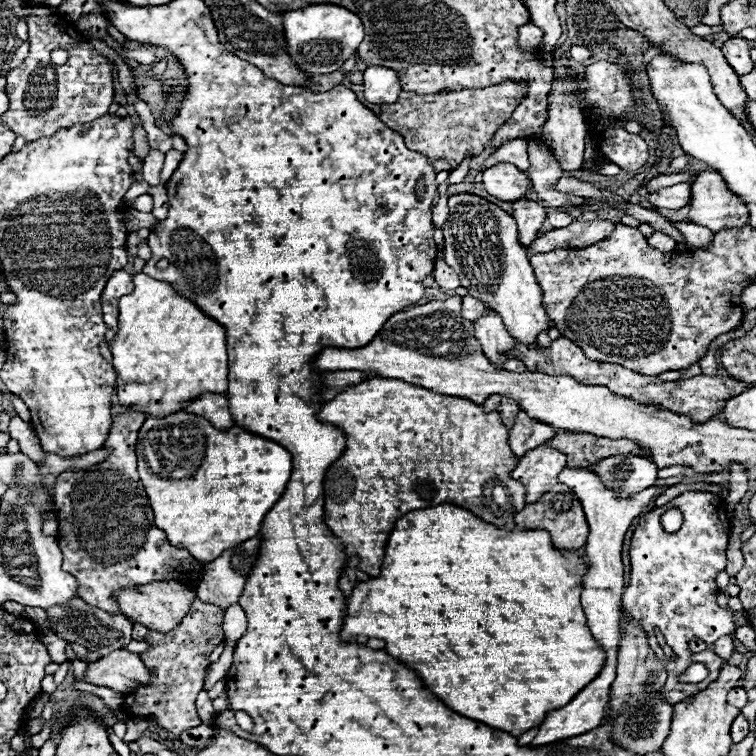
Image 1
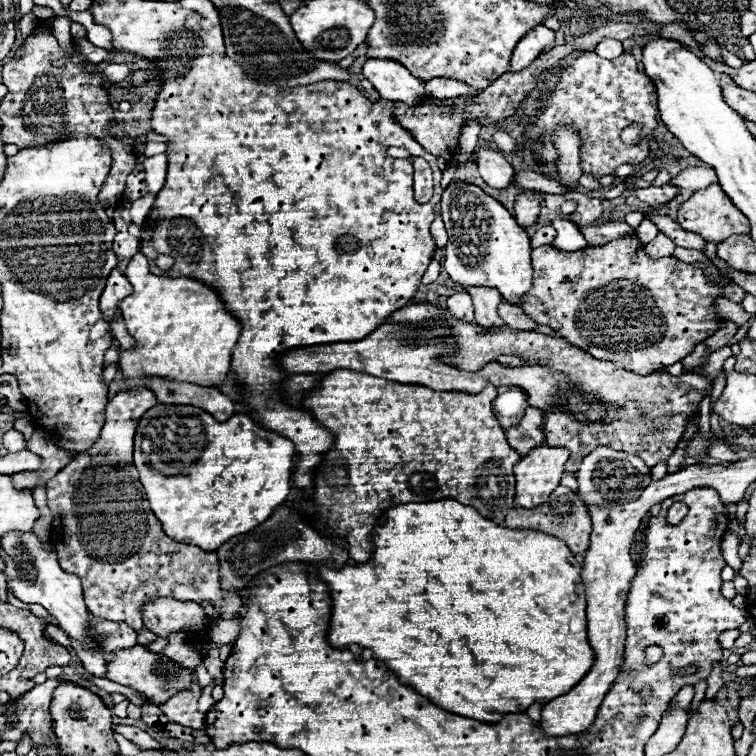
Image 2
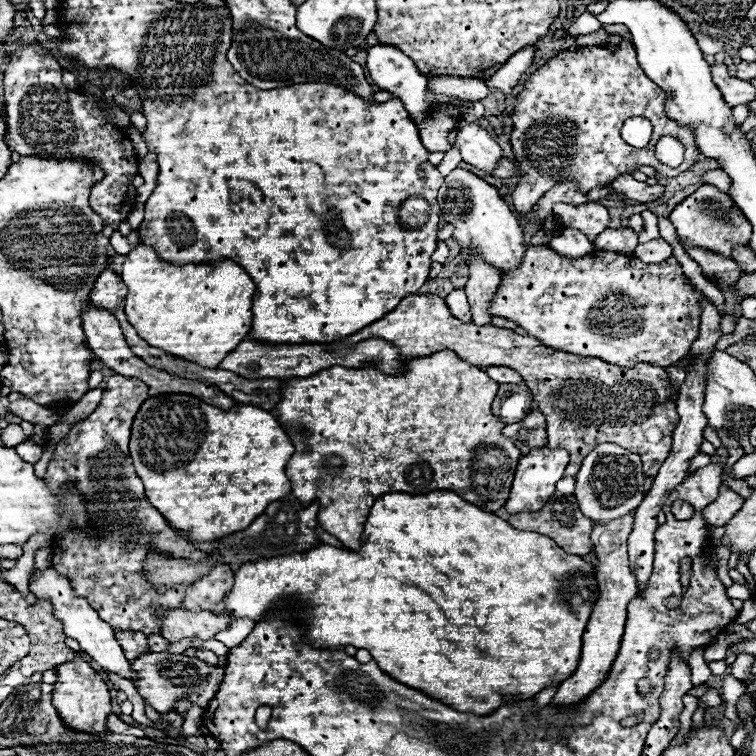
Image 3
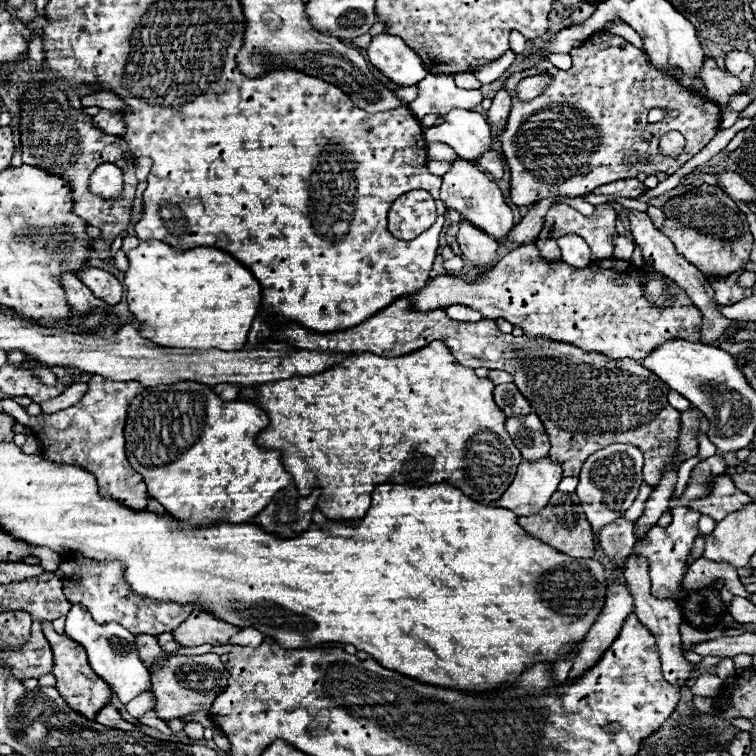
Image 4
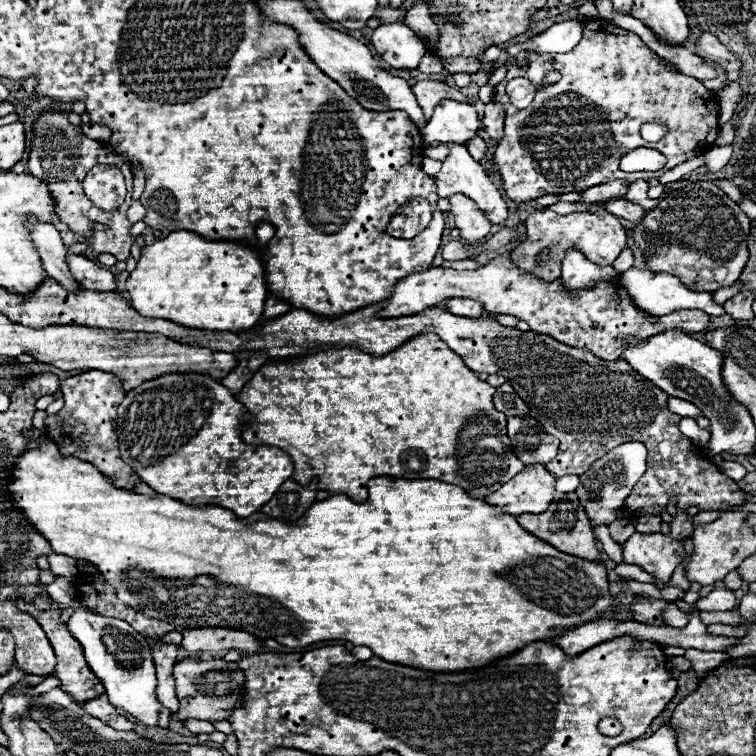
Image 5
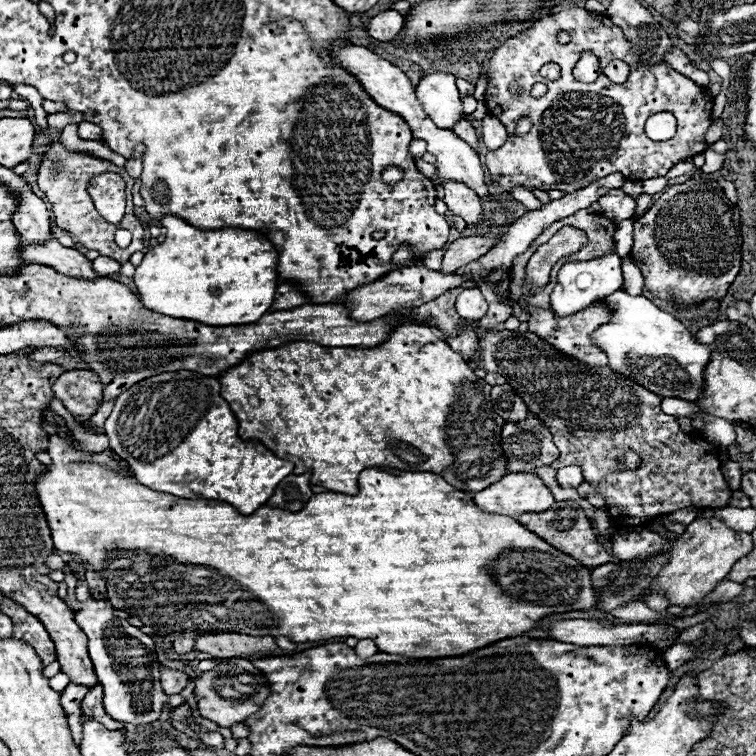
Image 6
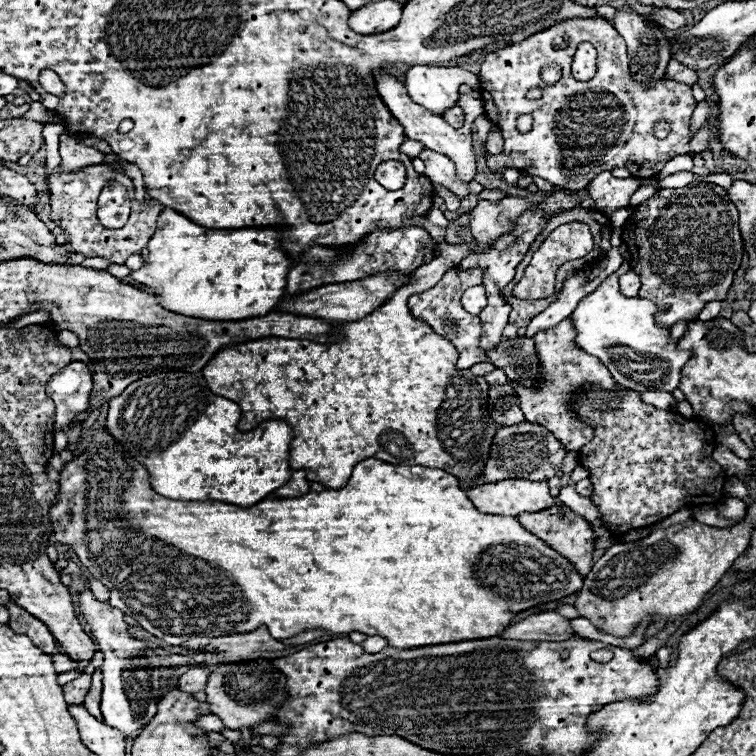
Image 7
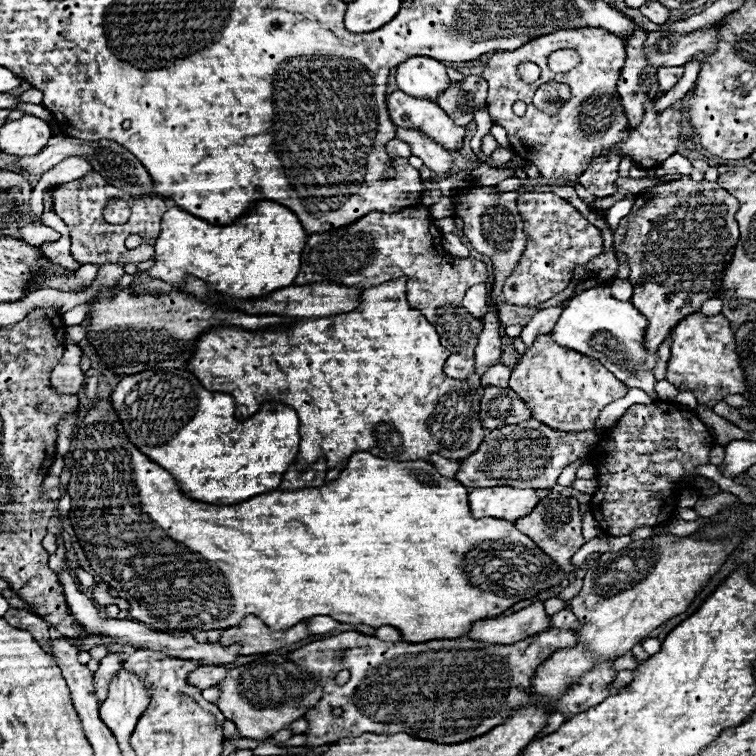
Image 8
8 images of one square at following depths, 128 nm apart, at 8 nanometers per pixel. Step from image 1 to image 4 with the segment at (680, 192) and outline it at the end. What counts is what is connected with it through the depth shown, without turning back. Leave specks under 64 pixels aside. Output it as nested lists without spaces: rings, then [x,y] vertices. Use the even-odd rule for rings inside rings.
[[[616,180],[614,184],[606,184],[602,188],[594,188],[594,194],[602,196],[622,196],[622,198],[636,198],[644,190],[644,184],[640,180]]]

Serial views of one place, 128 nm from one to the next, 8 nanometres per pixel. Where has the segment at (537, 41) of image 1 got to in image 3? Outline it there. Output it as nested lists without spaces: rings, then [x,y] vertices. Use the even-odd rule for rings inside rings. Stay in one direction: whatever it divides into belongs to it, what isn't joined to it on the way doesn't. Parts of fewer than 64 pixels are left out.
[[[522,48],[520,52],[516,52],[512,58],[508,58],[502,68],[490,76],[486,80],[488,86],[492,88],[500,88],[504,94],[510,94],[512,88],[518,84],[520,76],[526,72],[526,68],[532,64],[532,58],[534,58],[534,48]]]

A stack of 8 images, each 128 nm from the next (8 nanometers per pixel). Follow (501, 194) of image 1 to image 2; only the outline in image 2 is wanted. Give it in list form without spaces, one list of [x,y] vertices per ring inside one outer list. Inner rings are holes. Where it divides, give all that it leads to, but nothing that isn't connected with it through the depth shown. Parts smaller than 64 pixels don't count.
[[[478,146],[474,150],[474,164],[480,170],[480,176],[492,186],[492,188],[508,188],[514,180],[514,168],[506,162],[506,158],[490,148],[490,146]]]

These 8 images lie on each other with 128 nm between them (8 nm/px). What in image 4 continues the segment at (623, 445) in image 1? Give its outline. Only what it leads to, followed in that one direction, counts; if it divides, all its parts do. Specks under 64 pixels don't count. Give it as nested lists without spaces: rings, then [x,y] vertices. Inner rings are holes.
[[[398,298],[392,302],[388,308],[382,312],[376,312],[368,320],[364,320],[358,326],[352,326],[342,332],[326,332],[318,334],[312,332],[300,324],[286,324],[274,332],[276,342],[286,342],[294,348],[308,350],[308,352],[354,352],[354,350],[364,350],[372,352],[376,356],[400,356],[400,354],[410,354],[418,348],[424,348],[432,340],[444,340],[446,346],[452,350],[452,354],[458,358],[460,364],[468,368],[488,368],[488,370],[506,370],[508,374],[514,376],[514,384],[522,392],[522,396],[530,402],[532,410],[540,416],[546,434],[550,436],[550,458],[562,466],[562,476],[578,476],[582,464],[586,458],[598,448],[604,448],[606,444],[614,442],[626,442],[634,444],[644,452],[644,482],[650,484],[652,488],[660,482],[662,470],[670,466],[674,460],[674,454],[678,452],[678,434],[680,434],[680,412],[674,410],[668,400],[668,388],[654,376],[652,372],[646,372],[640,362],[622,358],[622,360],[610,360],[602,356],[600,352],[586,352],[574,344],[550,340],[550,338],[528,338],[528,336],[512,336],[504,334],[498,330],[494,320],[478,320],[478,322],[458,322],[450,320],[446,312],[440,310],[430,310],[430,312],[414,312],[408,310],[408,298]]]

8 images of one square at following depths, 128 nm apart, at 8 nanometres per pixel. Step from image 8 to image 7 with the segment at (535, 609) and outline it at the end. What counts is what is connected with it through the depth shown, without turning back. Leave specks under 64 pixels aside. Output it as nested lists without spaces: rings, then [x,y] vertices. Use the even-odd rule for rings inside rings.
[[[538,612],[506,626],[498,636],[504,640],[564,640],[574,630],[568,620],[556,612]]]

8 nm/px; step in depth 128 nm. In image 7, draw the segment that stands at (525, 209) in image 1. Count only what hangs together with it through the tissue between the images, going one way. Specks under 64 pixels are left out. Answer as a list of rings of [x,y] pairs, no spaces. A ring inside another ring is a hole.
[[[582,18],[582,20],[564,20],[562,24],[556,24],[554,28],[546,28],[528,40],[522,40],[518,44],[504,46],[492,54],[486,56],[482,62],[480,72],[480,92],[484,100],[484,114],[500,128],[504,136],[504,150],[498,156],[488,156],[488,168],[492,172],[500,172],[500,168],[510,166],[528,172],[530,176],[540,176],[548,180],[552,186],[576,192],[586,188],[586,184],[606,168],[620,168],[628,166],[634,178],[652,178],[656,176],[664,164],[676,156],[676,154],[688,154],[688,142],[690,136],[690,118],[696,108],[696,98],[692,96],[692,88],[688,84],[672,82],[662,78],[658,84],[652,86],[640,86],[630,76],[630,60],[626,56],[626,42],[622,36],[614,30],[614,26],[604,18]],[[580,42],[590,42],[598,50],[596,58],[596,76],[588,82],[580,82],[572,76],[572,58],[576,54],[576,48]],[[544,64],[558,64],[562,68],[562,80],[554,86],[546,86],[540,80],[540,68]],[[532,88],[542,90],[542,98],[528,100],[526,94]],[[520,114],[532,114],[532,130],[530,132],[518,132],[516,120]],[[658,122],[670,124],[670,134],[666,138],[654,136],[654,126]]]

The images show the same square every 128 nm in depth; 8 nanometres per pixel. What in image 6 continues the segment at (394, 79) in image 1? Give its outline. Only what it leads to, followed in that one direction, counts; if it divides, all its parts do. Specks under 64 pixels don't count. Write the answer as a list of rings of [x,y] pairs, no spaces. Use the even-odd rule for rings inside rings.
[[[382,10],[366,22],[366,30],[378,42],[392,42],[398,38],[404,24],[404,16],[396,10]]]

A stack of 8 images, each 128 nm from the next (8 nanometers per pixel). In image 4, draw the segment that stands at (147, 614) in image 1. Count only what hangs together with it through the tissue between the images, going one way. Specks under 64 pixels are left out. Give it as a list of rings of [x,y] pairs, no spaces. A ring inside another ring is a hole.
[[[192,612],[172,634],[180,646],[202,646],[202,644],[228,644],[228,640],[238,634],[242,628],[234,628],[232,624],[222,624],[214,620],[208,612]]]

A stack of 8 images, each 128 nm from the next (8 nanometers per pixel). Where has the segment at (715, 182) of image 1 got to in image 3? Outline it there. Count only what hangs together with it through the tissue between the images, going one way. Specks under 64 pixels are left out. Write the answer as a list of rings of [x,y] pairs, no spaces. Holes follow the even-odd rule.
[[[710,184],[700,186],[692,196],[684,198],[670,212],[670,222],[676,226],[678,236],[682,240],[686,240],[690,246],[706,248],[706,250],[722,254],[726,258],[732,258],[732,250],[736,246],[748,246],[750,236],[752,236],[752,226],[746,220],[746,216],[742,214],[742,210],[734,204],[734,200]]]

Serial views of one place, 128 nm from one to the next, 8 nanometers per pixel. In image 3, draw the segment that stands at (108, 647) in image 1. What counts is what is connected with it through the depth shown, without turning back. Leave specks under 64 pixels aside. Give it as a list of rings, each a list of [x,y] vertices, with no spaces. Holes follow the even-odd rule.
[[[116,630],[116,638],[118,638],[128,660],[136,660],[138,656],[150,652],[146,636],[142,632],[118,632]]]

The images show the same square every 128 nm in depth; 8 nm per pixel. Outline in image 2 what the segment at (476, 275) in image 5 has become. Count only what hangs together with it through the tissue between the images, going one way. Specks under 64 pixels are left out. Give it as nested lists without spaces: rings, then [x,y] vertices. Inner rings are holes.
[[[636,236],[612,240],[604,246],[588,246],[578,252],[540,246],[532,250],[532,270],[532,288],[514,306],[536,324],[554,330],[556,338],[564,338],[594,358],[610,360],[630,372],[656,372],[682,362],[694,350],[694,344],[712,336],[722,322],[712,308],[714,298],[722,292],[704,278],[702,268],[684,264],[674,256],[670,260],[650,260],[642,254],[642,244]]]

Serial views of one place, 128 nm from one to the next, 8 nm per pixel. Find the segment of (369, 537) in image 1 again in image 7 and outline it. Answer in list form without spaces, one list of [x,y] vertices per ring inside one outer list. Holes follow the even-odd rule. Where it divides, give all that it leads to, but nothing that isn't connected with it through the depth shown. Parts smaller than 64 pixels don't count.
[[[440,242],[438,244],[438,254],[434,256],[432,262],[424,264],[422,268],[416,268],[410,276],[410,280],[398,288],[384,304],[380,304],[374,312],[370,312],[366,318],[356,320],[356,322],[344,322],[344,324],[336,324],[334,326],[334,334],[338,336],[336,342],[332,342],[328,346],[326,344],[318,344],[318,342],[310,342],[310,340],[298,340],[298,338],[278,338],[278,336],[266,336],[260,340],[248,340],[242,344],[232,344],[228,348],[218,350],[210,362],[202,368],[202,376],[208,382],[208,388],[214,394],[220,394],[228,400],[234,400],[240,408],[242,408],[242,418],[238,422],[238,428],[248,432],[252,428],[256,428],[262,420],[272,420],[272,418],[282,418],[288,424],[292,424],[294,428],[294,442],[290,448],[290,466],[292,470],[306,470],[310,476],[306,476],[312,482],[322,482],[328,488],[342,488],[342,484],[346,484],[346,480],[350,478],[350,472],[354,468],[354,464],[358,464],[364,458],[378,458],[382,462],[392,462],[398,466],[426,466],[426,468],[440,468],[448,474],[454,474],[462,484],[460,486],[470,486],[474,478],[480,476],[482,472],[482,464],[486,462],[486,456],[490,452],[490,444],[494,438],[494,432],[498,432],[498,424],[494,424],[486,412],[486,380],[482,376],[474,376],[470,370],[462,370],[458,372],[454,368],[456,360],[458,360],[458,352],[456,348],[442,336],[438,336],[426,322],[422,322],[420,318],[414,318],[406,306],[406,300],[414,294],[414,292],[422,292],[426,288],[432,288],[440,276],[444,276],[444,272],[448,268],[454,268],[460,264],[460,260],[468,254],[474,252],[474,244],[448,244],[448,242]]]

